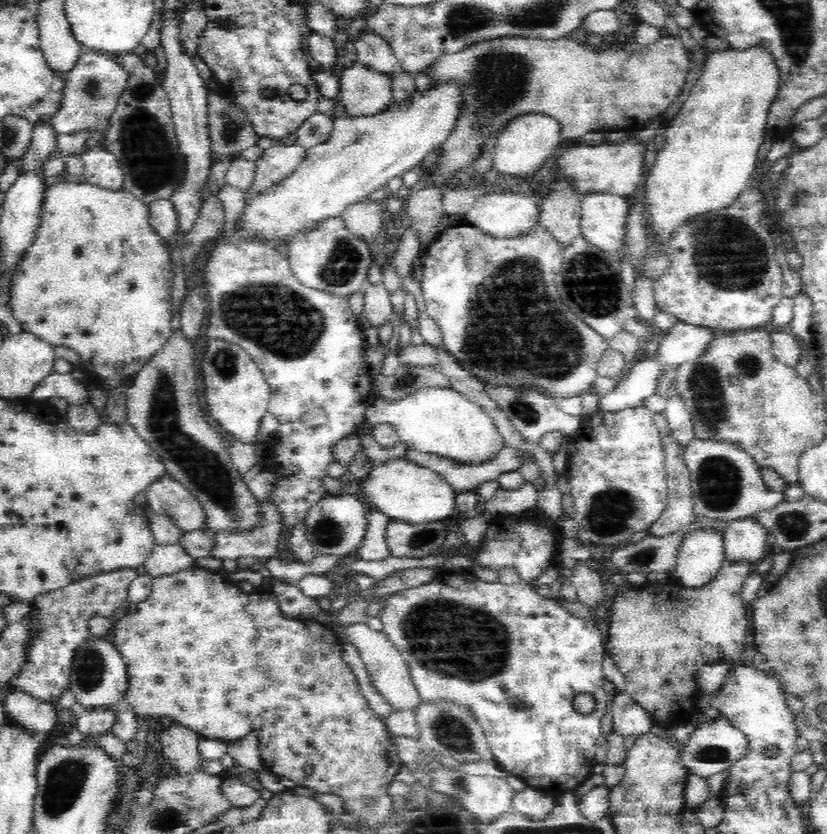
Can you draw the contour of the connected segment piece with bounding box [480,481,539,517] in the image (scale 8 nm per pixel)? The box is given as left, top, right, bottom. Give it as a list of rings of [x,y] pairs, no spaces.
[[[528,481],[518,489],[499,488],[496,496],[480,506],[481,512],[487,510],[492,517],[498,517],[502,513],[524,513],[535,508],[538,494],[536,486]]]

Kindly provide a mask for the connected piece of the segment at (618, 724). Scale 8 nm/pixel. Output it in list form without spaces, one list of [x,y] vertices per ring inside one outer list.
[[[623,690],[616,692],[611,708],[613,730],[626,738],[626,736],[643,735],[650,731],[653,720],[647,710],[632,700]]]

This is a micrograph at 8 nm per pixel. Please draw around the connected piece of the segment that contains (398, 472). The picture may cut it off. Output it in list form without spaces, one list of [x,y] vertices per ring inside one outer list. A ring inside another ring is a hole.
[[[406,458],[392,460],[372,468],[362,482],[364,497],[391,519],[410,524],[441,521],[455,514],[457,492],[440,474]]]

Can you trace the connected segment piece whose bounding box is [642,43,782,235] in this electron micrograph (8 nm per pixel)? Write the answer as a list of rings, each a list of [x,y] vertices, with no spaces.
[[[764,43],[746,45],[745,48],[728,48],[728,50],[722,50],[713,53],[704,53],[702,68],[702,76],[697,79],[697,82],[692,91],[690,92],[688,99],[683,103],[681,110],[670,120],[670,124],[666,127],[666,139],[661,151],[657,154],[655,163],[650,168],[649,175],[644,178],[642,183],[645,188],[645,195],[643,198],[650,204],[650,217],[652,218],[652,225],[656,225],[656,230],[667,235],[676,229],[681,222],[688,221],[690,216],[698,216],[702,212],[710,212],[710,210],[717,210],[718,208],[724,208],[725,205],[730,204],[740,192],[744,192],[744,189],[748,188],[750,182],[750,176],[752,172],[756,170],[756,164],[759,164],[758,150],[764,142],[764,136],[766,134],[766,123],[772,103],[775,102],[776,95],[780,90],[780,67],[776,62],[775,56],[772,56],[771,49],[767,48]]]

